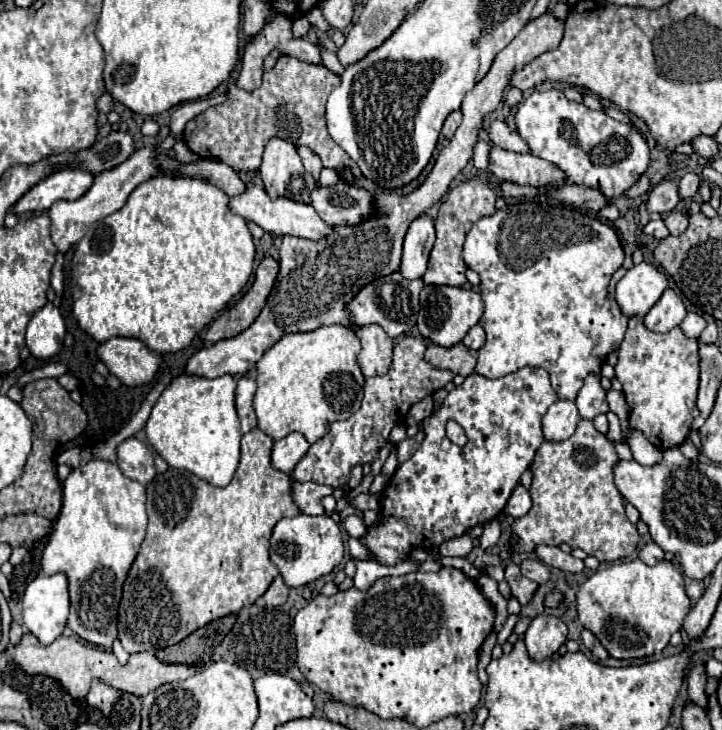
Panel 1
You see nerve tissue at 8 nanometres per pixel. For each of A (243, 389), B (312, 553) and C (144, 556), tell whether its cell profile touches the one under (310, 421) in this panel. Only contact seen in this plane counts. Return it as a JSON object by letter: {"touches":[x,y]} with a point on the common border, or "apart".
{"A":{"touches":[252,402]},"B":"apart","C":{"touches":[265,433]}}

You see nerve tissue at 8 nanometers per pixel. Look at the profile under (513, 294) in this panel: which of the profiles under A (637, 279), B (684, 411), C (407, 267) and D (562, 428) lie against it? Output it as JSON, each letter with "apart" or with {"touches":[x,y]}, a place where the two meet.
{"A":{"touches":[618,308]},"B":{"touches":[623,334]},"C":"apart","D":{"touches":[566,399]}}

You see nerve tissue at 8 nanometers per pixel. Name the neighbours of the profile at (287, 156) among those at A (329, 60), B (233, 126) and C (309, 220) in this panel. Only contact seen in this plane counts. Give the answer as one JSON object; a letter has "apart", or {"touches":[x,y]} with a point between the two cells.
{"A":"apart","B":{"touches":[267,144]},"C":{"touches":[282,196]}}

